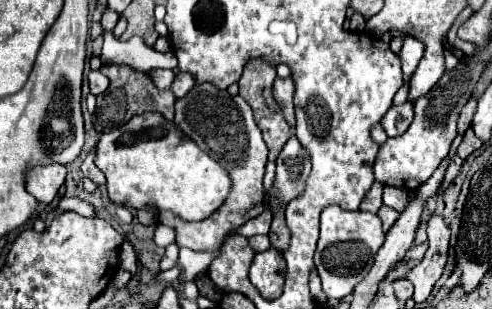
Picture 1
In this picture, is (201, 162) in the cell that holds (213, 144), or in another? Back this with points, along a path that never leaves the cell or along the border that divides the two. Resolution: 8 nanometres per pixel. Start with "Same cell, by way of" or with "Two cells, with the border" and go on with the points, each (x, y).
Two cells, with the border (210, 216), (225, 203), (225, 199), (227, 199), (232, 191), (232, 181), (229, 172), (208, 153), (205, 153), (190, 137), (187, 137), (174, 120)

